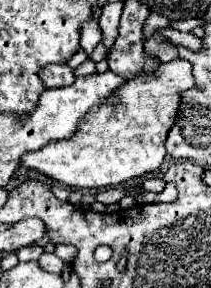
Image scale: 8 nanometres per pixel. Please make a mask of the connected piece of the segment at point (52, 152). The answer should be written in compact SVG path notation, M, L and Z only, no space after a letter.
M173 59L149 75L139 75L125 81L115 95L105 103L95 105L71 139L51 141L39 151L25 153L19 165L35 169L37 173L59 181L71 189L97 189L115 187L139 175L159 169L165 159L165 139L171 123L175 123L175 109L183 89L195 85L191 63Z

